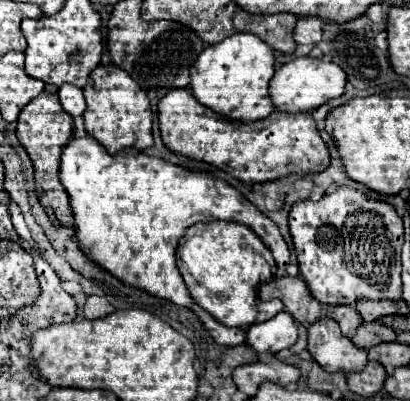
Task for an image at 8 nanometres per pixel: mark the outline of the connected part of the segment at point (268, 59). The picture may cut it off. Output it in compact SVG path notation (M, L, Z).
M237 33L217 45L209 45L191 67L193 97L213 109L217 115L231 121L259 121L269 117L275 107L269 97L269 81L275 73L275 57L271 47L261 43L255 35Z

